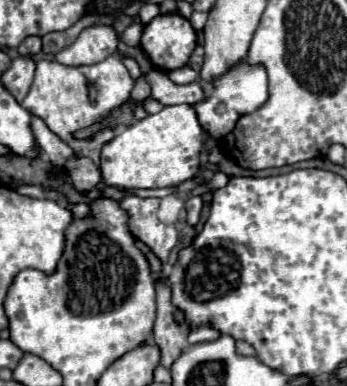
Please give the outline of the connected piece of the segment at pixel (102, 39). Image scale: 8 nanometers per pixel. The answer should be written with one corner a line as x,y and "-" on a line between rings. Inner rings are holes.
89,27
79,39
55,55
55,61
69,67
95,65
117,51
117,35
113,27

